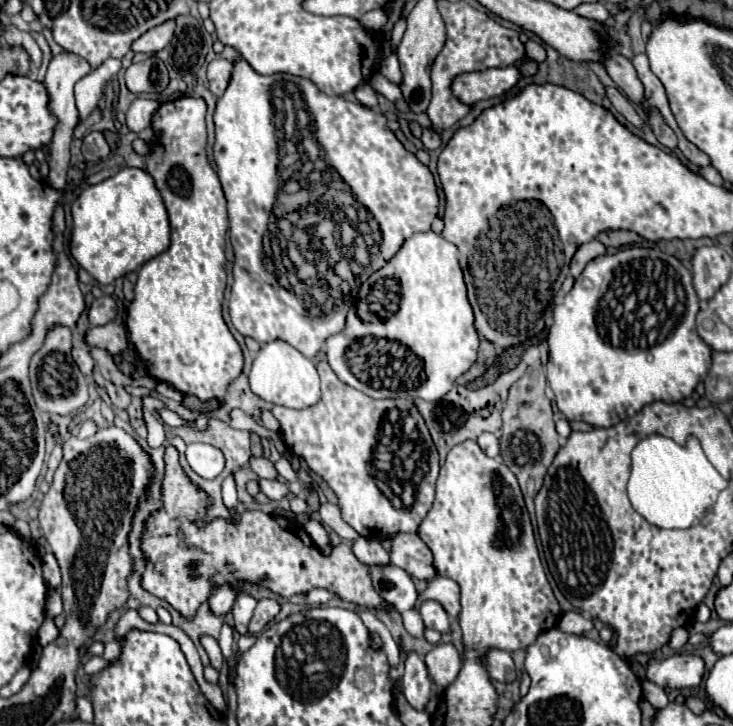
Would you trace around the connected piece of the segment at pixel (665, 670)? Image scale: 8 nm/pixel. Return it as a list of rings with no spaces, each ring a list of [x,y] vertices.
[[[672,655],[660,663],[650,661],[646,677],[660,687],[696,687],[704,677],[704,659],[698,655]]]

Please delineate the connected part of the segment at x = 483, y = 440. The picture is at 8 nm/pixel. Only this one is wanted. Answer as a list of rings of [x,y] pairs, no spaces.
[[[482,433],[478,437],[478,445],[480,449],[488,455],[488,457],[498,457],[500,455],[500,445],[498,445],[498,437],[492,433]]]

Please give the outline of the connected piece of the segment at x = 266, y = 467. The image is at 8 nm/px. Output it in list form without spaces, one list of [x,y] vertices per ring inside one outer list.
[[[250,457],[250,469],[260,477],[260,479],[276,479],[276,469],[270,459],[266,457]]]

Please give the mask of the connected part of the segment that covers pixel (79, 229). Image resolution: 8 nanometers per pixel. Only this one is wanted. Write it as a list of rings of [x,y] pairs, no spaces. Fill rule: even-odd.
[[[128,167],[98,185],[88,185],[72,203],[70,253],[76,259],[76,263],[82,269],[86,269],[100,285],[110,285],[118,277],[124,277],[126,273],[136,271],[140,265],[144,265],[152,257],[166,251],[168,245],[170,245],[170,225],[168,225],[166,207],[154,185],[154,179],[142,169]]]

